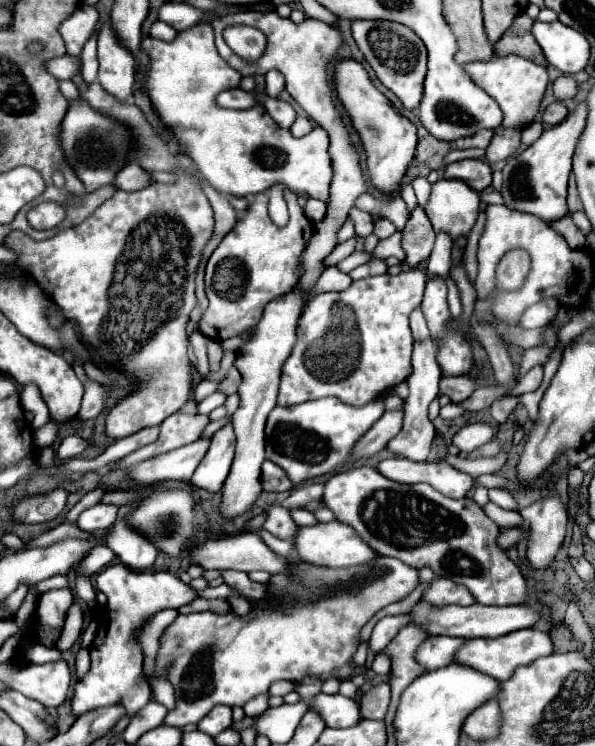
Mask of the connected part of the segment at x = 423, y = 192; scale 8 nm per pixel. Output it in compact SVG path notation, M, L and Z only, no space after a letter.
M416 177L416 179L410 181L410 185L412 185L414 191L416 191L418 203L424 207L426 201L428 201L428 197L430 197L430 183L426 181L426 177Z

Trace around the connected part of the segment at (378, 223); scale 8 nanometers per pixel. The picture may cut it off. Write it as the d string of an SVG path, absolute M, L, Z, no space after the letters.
M376 219L376 221L374 221L374 235L376 235L378 239L390 237L394 231L396 231L396 227L394 227L388 219Z

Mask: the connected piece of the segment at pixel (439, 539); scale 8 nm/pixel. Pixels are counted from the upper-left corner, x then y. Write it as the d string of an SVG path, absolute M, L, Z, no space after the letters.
M362 465L330 477L324 485L322 503L338 521L354 527L362 535L362 541L378 555L396 557L414 569L430 567L438 577L468 587L472 597L482 605L526 601L528 589L520 569L494 541L500 527L486 517L474 499L450 499L428 483L394 483L374 467Z

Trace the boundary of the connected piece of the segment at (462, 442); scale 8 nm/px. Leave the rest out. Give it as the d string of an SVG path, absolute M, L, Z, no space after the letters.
M474 423L474 425L462 427L462 429L454 435L452 443L454 443L460 451L472 453L472 451L478 449L480 445L488 443L494 435L496 435L496 431L494 431L492 425L488 425L488 423Z

